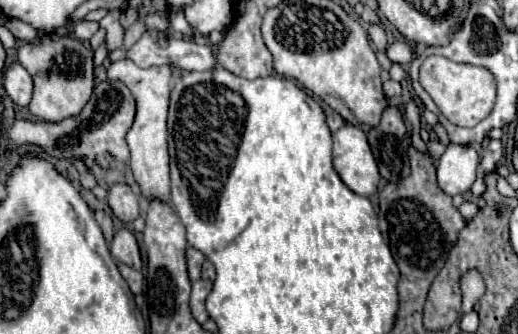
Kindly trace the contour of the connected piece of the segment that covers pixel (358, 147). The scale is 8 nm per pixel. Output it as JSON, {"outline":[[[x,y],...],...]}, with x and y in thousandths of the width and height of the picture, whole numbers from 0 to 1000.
{"outline":[[[662,377],[643,395],[643,497],[654,533],[689,581],[716,587],[732,557],[732,503],[708,407],[689,377]]]}

